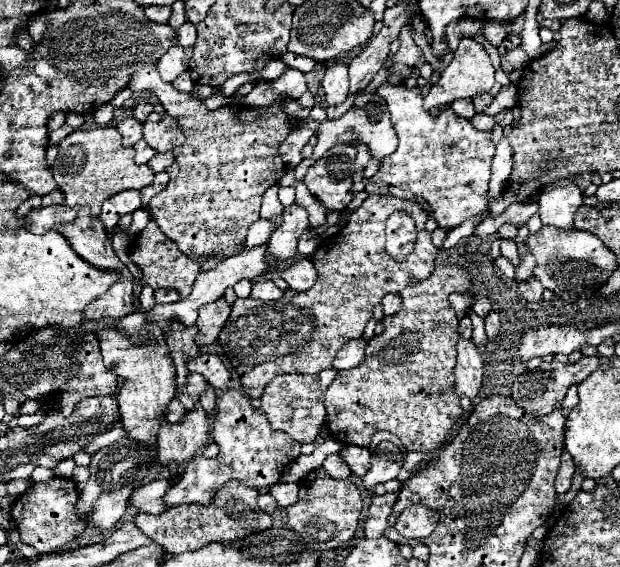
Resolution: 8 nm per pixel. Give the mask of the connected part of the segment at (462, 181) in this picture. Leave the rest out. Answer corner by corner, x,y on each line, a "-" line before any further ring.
382,83
378,95
388,103
392,125
398,133
398,149
380,161
380,169
370,181
384,181
424,197
432,205
438,227
446,231
456,229
470,217
482,215
488,207
490,163
496,149
492,133
474,129
470,119
458,117
452,109
432,117
422,109
422,95
416,87
406,89
404,85

